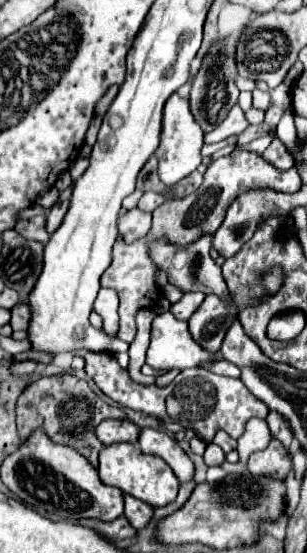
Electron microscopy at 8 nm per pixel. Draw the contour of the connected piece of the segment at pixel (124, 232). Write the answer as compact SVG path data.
M137 208L129 210L125 216L119 218L119 234L125 242L135 242L147 236L151 230L151 214L145 214Z

